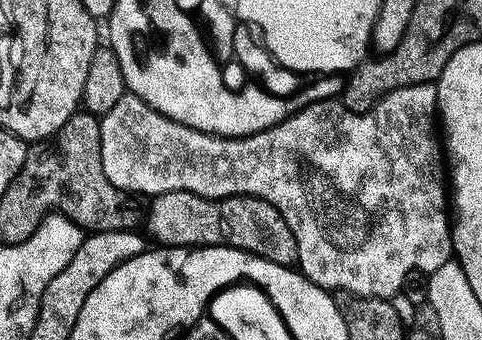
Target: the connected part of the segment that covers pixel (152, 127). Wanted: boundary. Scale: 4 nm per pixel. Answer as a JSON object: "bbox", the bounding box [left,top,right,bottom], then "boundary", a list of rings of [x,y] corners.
{"bbox":[100,83,454,300],"boundary":[[[435,83],[426,85],[414,85],[410,89],[398,89],[390,93],[372,111],[364,115],[350,113],[343,102],[325,101],[322,103],[309,103],[301,106],[295,113],[289,115],[288,120],[282,125],[274,125],[274,129],[266,129],[257,135],[251,135],[245,139],[223,139],[210,133],[202,133],[198,129],[190,129],[162,113],[158,113],[146,101],[131,93],[124,95],[122,101],[118,101],[115,109],[110,109],[100,119],[102,129],[102,165],[106,169],[106,177],[118,189],[137,197],[155,197],[185,191],[194,193],[198,197],[207,199],[229,199],[239,195],[258,197],[262,201],[270,201],[282,217],[286,217],[286,225],[294,233],[298,241],[298,253],[300,254],[299,270],[314,285],[329,293],[343,293],[349,297],[358,299],[386,299],[393,300],[401,294],[404,282],[413,278],[417,273],[431,273],[442,269],[447,263],[453,262],[454,248],[452,246],[453,220],[450,218],[450,179],[446,174],[446,151],[442,146],[442,135],[438,130],[438,86]]]}

